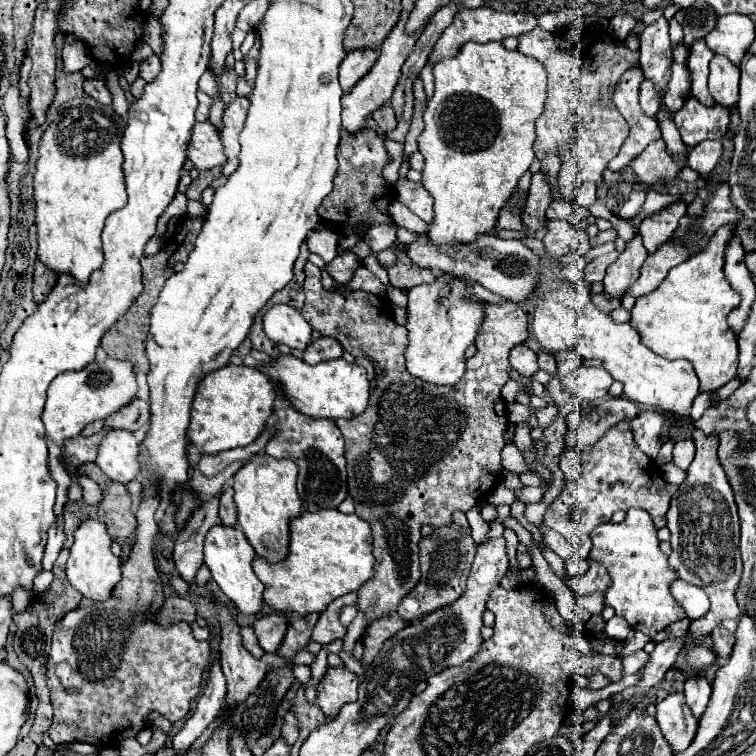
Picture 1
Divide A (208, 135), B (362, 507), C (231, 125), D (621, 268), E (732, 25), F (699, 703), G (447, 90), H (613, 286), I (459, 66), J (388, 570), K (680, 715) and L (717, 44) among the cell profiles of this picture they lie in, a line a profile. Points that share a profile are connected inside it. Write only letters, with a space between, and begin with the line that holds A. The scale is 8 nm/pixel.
A
B J
C
D H
E L
F
G I
K

